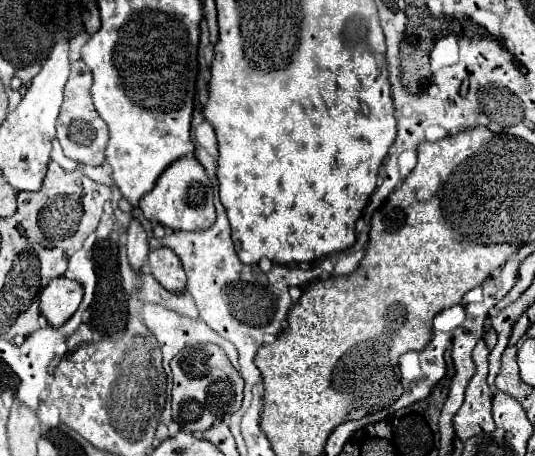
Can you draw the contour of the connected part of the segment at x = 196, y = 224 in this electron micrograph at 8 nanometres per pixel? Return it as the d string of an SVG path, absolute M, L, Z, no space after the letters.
M184 157L172 163L172 167L168 167L168 171L160 175L156 187L148 195L144 195L140 209L148 221L156 221L164 227L170 227L172 231L202 231L212 227L212 223L216 221L212 183L204 167L194 157Z

